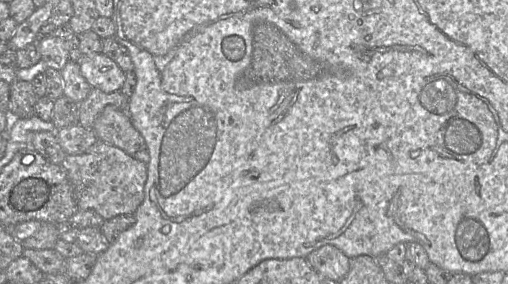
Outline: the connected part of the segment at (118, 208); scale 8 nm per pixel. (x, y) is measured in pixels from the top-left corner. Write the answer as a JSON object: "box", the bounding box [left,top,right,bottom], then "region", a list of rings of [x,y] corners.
{"box":[61,140,147,220],"region":[[[97,140],[84,153],[67,155],[61,165],[67,171],[80,210],[94,210],[108,220],[122,214],[134,214],[144,200],[147,164],[116,146]]]}

